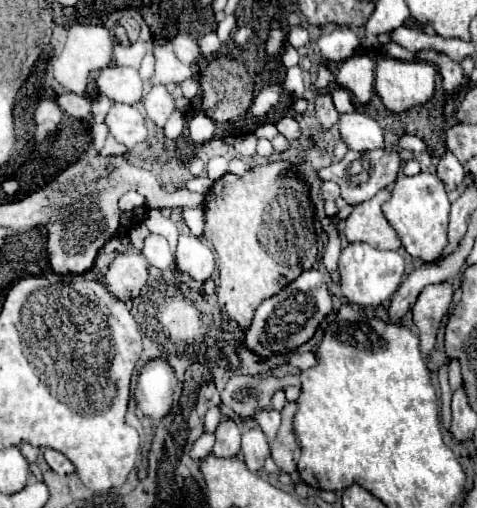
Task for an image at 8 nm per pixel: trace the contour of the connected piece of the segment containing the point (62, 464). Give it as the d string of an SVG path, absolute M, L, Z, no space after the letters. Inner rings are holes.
M44 449L44 459L50 465L50 469L58 475L72 475L74 473L72 461L54 449Z

